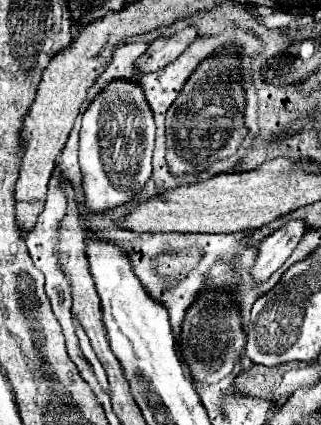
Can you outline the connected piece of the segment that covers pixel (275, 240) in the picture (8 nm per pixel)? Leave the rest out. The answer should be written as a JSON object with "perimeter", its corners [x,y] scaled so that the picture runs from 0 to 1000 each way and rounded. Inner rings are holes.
{"perimeter":[[[913,515],[888,525],[875,539],[850,544],[807,572],[807,605],[788,628],[788,652],[794,661],[832,661],[844,642],[857,642],[894,605],[913,595],[919,576],[938,567],[950,548],[950,525],[944,515]]]}

